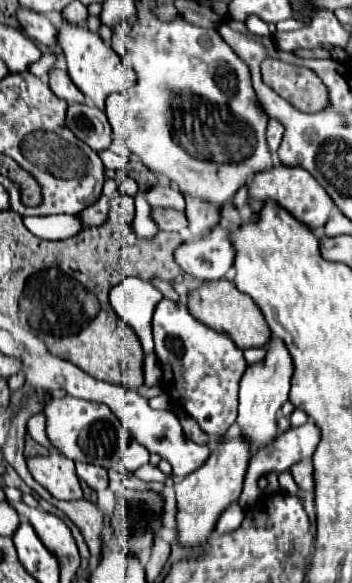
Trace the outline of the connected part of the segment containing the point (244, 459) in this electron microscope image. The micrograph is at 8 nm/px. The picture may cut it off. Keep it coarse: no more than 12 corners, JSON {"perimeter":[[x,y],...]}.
{"perimeter":[[224,435],[176,485],[178,543],[208,543],[250,451]]}

